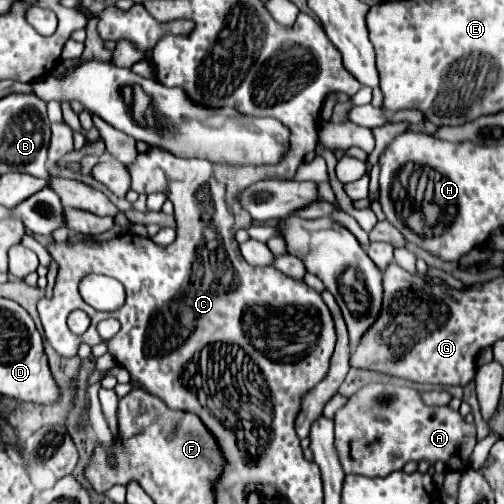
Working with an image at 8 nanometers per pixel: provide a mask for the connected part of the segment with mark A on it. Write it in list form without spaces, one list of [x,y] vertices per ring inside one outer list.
[[[368,384],[334,416],[336,450],[346,474],[388,476],[410,460],[442,460],[450,470],[466,470],[476,444],[476,428],[448,406],[426,406],[414,388]]]

